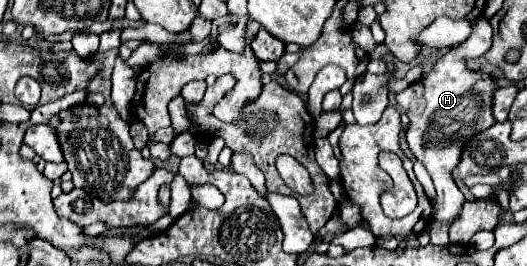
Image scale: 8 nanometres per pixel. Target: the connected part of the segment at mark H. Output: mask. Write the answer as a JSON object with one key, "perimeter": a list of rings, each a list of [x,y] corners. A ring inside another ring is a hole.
{"perimeter":[[[480,16],[472,22],[472,34],[466,42],[450,48],[428,72],[420,82],[414,82],[404,92],[396,94],[398,106],[406,110],[410,118],[410,130],[408,130],[408,146],[414,152],[414,156],[426,166],[430,172],[434,186],[436,186],[436,200],[432,202],[432,216],[434,220],[442,224],[452,224],[464,206],[464,194],[452,180],[452,170],[460,162],[462,146],[464,142],[488,126],[494,124],[492,118],[492,90],[496,90],[496,84],[488,74],[470,72],[466,68],[466,60],[478,58],[492,46],[492,28],[490,22]],[[446,130],[456,130],[454,134],[446,134]]]}

